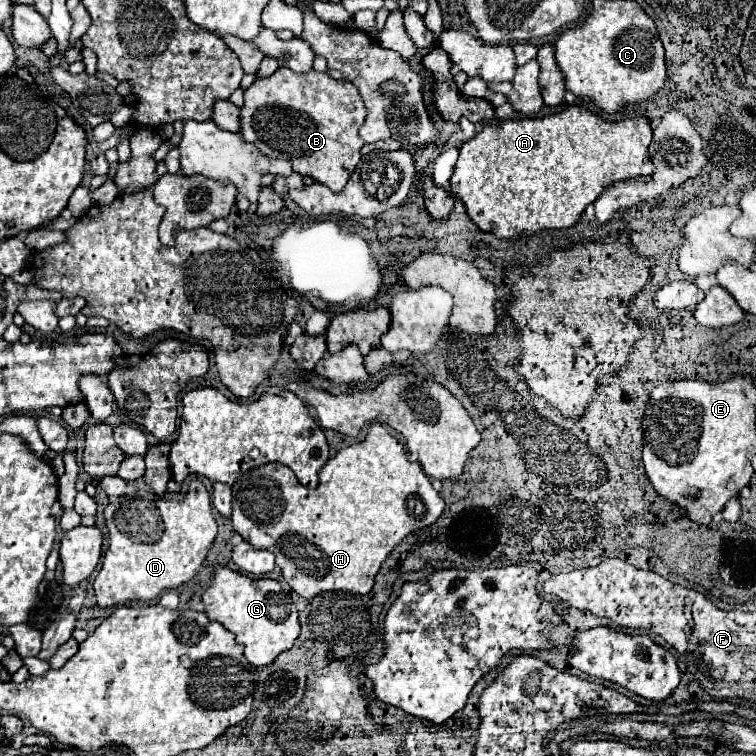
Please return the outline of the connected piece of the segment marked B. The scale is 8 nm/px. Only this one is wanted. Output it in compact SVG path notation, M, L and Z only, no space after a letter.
M281 66L273 76L255 78L255 82L251 84L251 88L245 90L245 106L241 108L241 132L239 132L239 134L241 134L245 140L249 140L251 144L255 144L257 150L261 150L265 156L269 156L269 158L287 158L287 160L291 160L293 170L295 170L297 174L301 174L301 176L311 176L315 182L321 182L321 184L329 186L333 192L341 192L341 190L345 188L347 180L351 178L351 174L353 174L357 162L361 160L359 150L361 150L361 146L363 146L363 140L359 138L359 128L361 128L363 120L365 120L365 114L367 114L367 110L365 110L365 104L363 104L363 100L361 100L361 96L359 96L359 90L355 88L355 84L343 82L343 80L335 80L335 78L331 78L329 74L321 74L321 72L315 72L315 70L309 72L309 74L305 74L305 76L301 76L301 74L293 72L291 68Z

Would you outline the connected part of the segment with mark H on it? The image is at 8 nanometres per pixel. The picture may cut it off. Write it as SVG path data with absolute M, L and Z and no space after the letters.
M371 424L369 434L363 442L341 450L335 458L331 458L325 464L325 470L321 470L321 484L313 490L301 486L301 482L293 476L293 472L289 472L289 468L285 468L283 464L265 464L261 468L255 468L253 472L245 472L245 476L241 476L241 480L237 480L237 484L233 484L233 518L231 518L231 522L233 522L233 528L243 536L245 542L251 542L255 548L271 550L275 554L275 562L281 568L281 574L283 574L285 582L291 586L291 590L295 590L303 598L315 598L321 592L369 594L371 588L373 588L373 582L375 582L375 574L379 572L385 558L393 552L393 548L399 546L409 534L415 534L419 530L425 530L425 528L433 526L441 518L443 510L445 510L445 502L439 496L439 492L431 486L431 480L423 472L423 466L419 462L409 462L407 460L403 446L385 430L385 426Z

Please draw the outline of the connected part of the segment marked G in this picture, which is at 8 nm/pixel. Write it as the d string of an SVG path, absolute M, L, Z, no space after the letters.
M221 566L215 570L215 584L209 586L203 594L203 606L211 620L221 622L237 636L237 642L245 648L245 658L253 666L271 664L281 652L291 650L299 636L297 608L277 580L251 580L245 574Z

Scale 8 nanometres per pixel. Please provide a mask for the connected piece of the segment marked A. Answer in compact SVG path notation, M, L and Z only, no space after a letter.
M569 106L545 118L521 118L485 124L481 132L459 150L455 172L449 180L451 196L467 208L469 218L483 230L497 238L513 240L517 236L531 236L539 230L571 228L579 222L583 210L601 196L601 192L619 180L647 176L653 172L653 162L647 152L651 144L651 128L647 118L635 116L621 122L605 122L587 108Z

